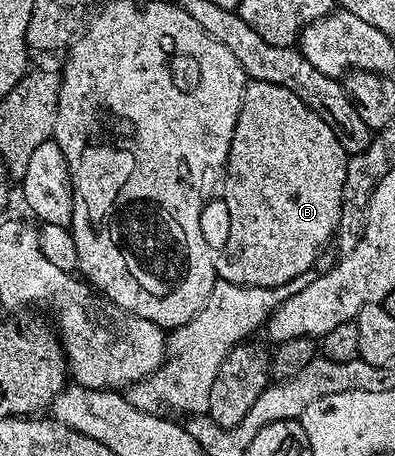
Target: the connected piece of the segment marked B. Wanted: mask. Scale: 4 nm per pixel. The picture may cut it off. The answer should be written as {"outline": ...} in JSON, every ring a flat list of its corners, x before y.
{"outline":[[249,79,245,84,239,121,235,121,235,137,231,137,229,160,225,162,223,173,233,173,233,181,243,183,245,189,247,181,251,181,251,191,257,191,257,201,261,199,259,209,263,213,271,213,273,201,275,219,271,219,271,231,267,229,261,241,257,241,257,257,247,257,247,261,235,263,233,271,223,269,225,281,244,287,278,287,303,273,313,271,317,254,324,249,325,242,328,239,330,242,337,233,348,164,349,156,345,154,343,145,339,145,339,137,331,133,331,125,327,125,319,113,299,101,299,97,295,97,295,93,283,85]]}

